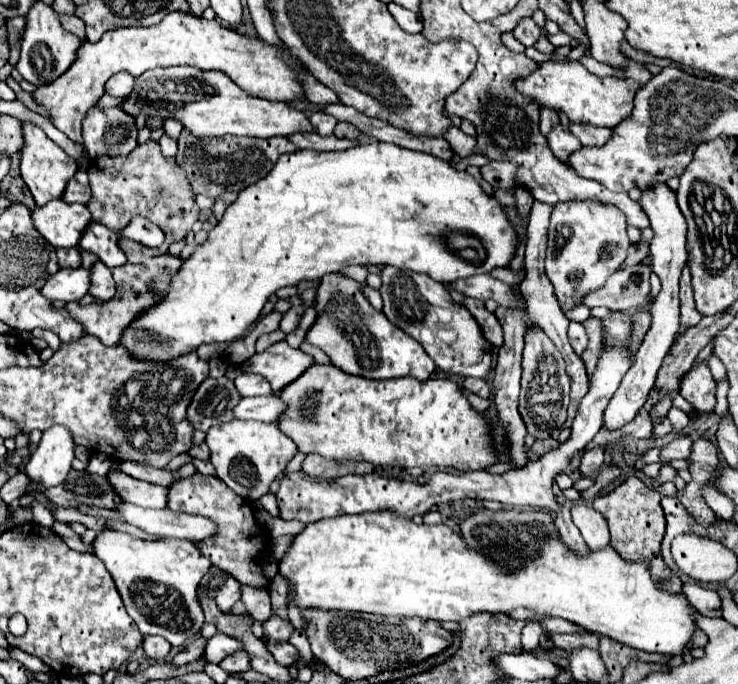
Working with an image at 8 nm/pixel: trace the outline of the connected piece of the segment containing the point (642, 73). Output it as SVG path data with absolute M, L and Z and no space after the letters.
M631 62L629 68L627 68L625 72L621 72L621 74L625 74L625 76L631 78L631 80L633 80L633 78L639 78L639 80L637 80L639 84L643 84L643 82L647 82L647 80L651 78L649 70L647 70L643 64L639 64L639 62Z

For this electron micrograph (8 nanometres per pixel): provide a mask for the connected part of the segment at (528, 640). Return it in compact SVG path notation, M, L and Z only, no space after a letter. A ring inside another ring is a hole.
M527 622L525 628L523 628L523 648L525 650L535 650L541 636L543 636L541 622Z

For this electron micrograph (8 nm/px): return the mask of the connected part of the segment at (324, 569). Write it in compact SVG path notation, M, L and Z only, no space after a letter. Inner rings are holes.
M365 512L353 516L335 516L311 522L303 532L293 536L287 552L279 562L279 574L287 578L287 604L295 602L299 610L339 610L367 612L379 616L419 616L433 620L461 622L475 612L513 612L515 608L531 608L537 614L561 616L599 636L609 636L621 644L645 652L681 654L689 642L695 622L689 612L685 594L667 594L653 586L645 564L629 564L611 546L591 552L587 558L569 552L561 540L547 540L539 558L531 560L521 572L499 570L495 562L487 562L483 554L467 550L463 538L445 524L425 526L413 520L393 516L391 512Z

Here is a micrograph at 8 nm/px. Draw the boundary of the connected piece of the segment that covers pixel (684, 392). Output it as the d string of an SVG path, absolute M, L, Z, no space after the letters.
M707 362L695 364L681 378L679 392L697 412L713 412L715 406L715 380Z

